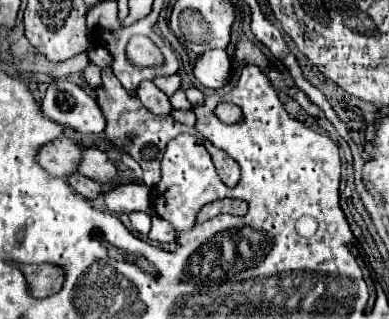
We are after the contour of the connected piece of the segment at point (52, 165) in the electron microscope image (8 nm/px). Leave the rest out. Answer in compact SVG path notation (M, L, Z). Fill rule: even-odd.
M61 137L57 141L47 143L41 149L41 153L37 155L37 161L49 175L69 179L71 175L77 173L77 167L81 161L81 151L83 151L83 147L79 143L75 143L69 137Z

